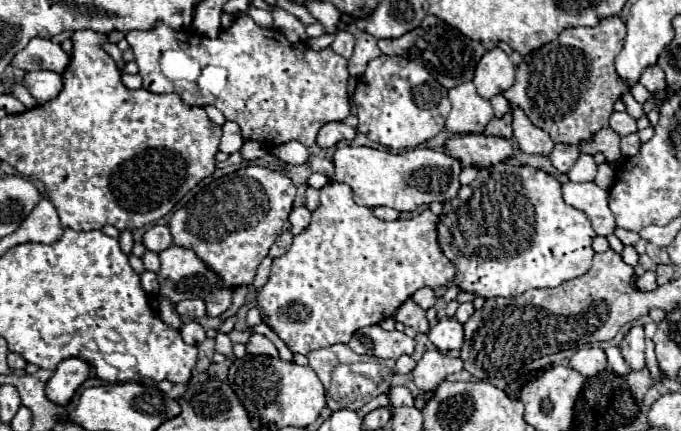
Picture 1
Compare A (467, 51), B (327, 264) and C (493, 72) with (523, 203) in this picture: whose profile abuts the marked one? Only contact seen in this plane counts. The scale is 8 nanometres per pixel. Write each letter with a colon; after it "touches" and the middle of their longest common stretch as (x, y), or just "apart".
A: apart
B: touches (443, 252)
C: apart

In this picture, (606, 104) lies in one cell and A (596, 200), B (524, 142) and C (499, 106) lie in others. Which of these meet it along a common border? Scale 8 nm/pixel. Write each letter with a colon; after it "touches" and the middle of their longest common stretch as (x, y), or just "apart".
A: apart
B: touches (533, 123)
C: touches (506, 99)

